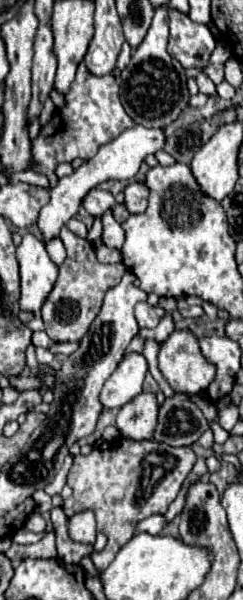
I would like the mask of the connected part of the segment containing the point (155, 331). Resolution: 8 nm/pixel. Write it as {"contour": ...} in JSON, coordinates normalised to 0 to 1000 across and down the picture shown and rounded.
{"contour":[[[675,523],[642,547],[626,547],[626,550],[593,547],[593,550],[576,550],[576,560],[584,563],[634,563],[642,570],[675,570],[708,553],[716,553],[716,533],[700,523]]]}

